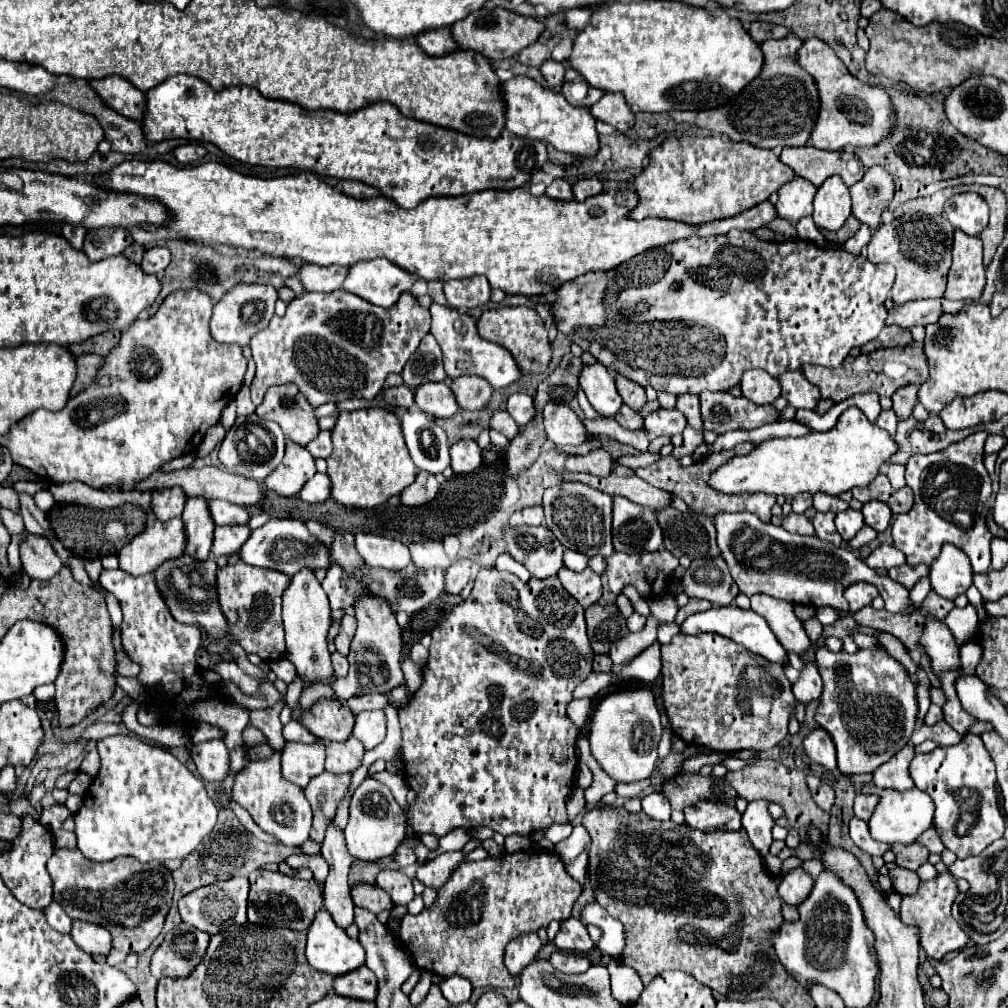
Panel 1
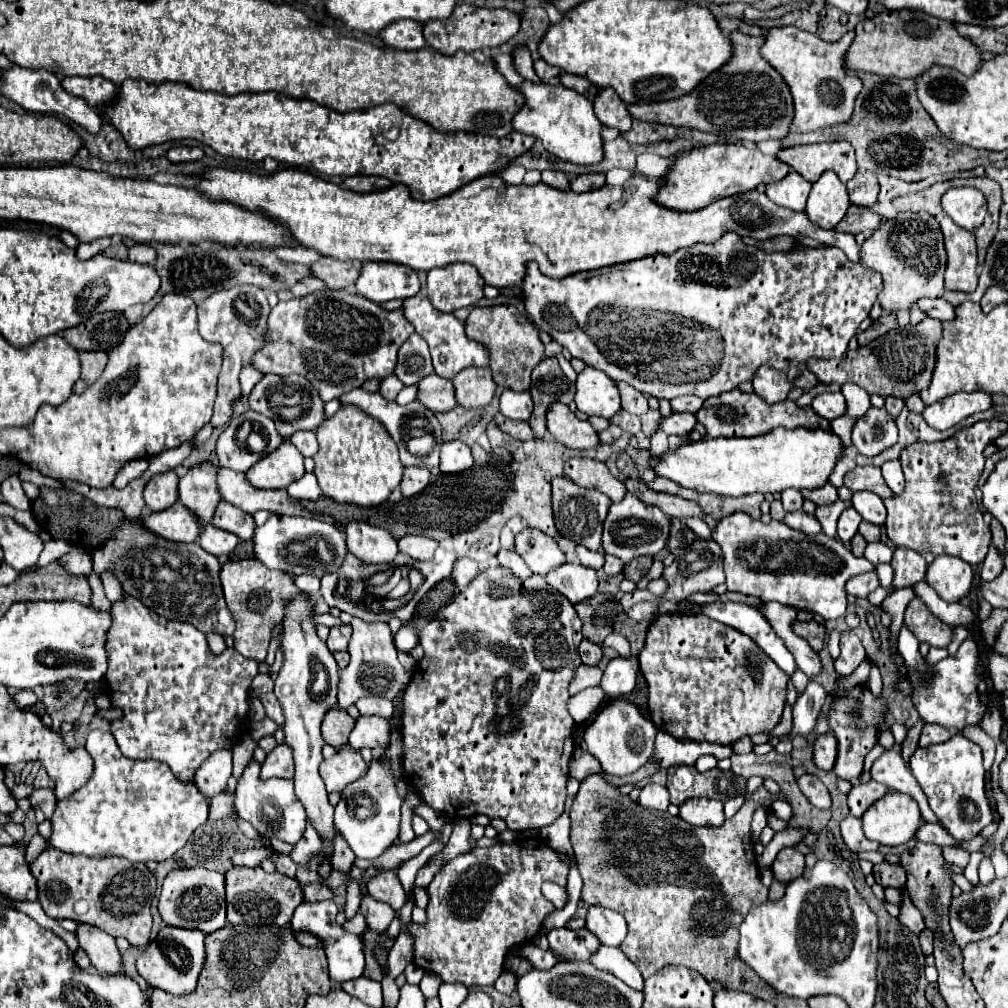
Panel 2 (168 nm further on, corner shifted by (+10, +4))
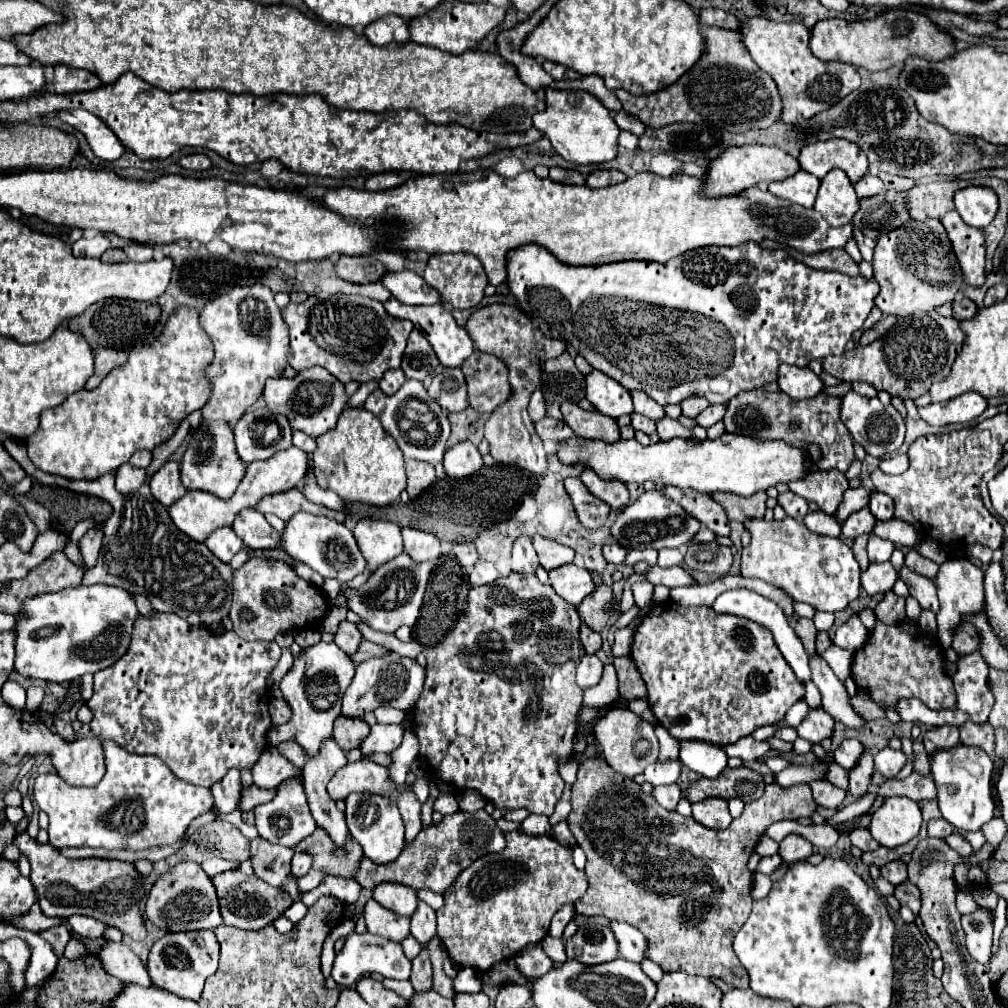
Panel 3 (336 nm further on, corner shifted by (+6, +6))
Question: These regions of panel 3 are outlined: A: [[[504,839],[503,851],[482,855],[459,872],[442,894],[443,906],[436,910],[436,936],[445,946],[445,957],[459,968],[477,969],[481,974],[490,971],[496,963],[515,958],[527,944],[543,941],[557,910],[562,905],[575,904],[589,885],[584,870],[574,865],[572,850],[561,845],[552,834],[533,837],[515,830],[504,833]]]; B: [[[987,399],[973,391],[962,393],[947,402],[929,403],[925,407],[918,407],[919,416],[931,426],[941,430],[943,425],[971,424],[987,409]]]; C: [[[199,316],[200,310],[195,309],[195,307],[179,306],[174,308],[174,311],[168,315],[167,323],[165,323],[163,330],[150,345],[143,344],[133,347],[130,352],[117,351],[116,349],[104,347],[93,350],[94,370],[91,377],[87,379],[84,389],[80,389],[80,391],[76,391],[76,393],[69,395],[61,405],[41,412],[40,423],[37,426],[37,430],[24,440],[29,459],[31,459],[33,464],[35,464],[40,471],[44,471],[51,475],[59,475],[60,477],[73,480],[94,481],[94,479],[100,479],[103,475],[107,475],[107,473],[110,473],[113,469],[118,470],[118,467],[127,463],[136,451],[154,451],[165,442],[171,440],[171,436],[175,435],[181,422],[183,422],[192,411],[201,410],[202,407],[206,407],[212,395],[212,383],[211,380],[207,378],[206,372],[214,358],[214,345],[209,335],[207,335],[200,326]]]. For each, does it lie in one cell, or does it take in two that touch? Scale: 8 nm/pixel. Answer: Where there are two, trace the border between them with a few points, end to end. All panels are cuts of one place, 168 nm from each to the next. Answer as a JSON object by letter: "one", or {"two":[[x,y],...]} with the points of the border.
{"A":"one","B":"one","C":{"two":[[128,352],[126,361],[115,366],[98,385],[92,389],[84,388]]}}

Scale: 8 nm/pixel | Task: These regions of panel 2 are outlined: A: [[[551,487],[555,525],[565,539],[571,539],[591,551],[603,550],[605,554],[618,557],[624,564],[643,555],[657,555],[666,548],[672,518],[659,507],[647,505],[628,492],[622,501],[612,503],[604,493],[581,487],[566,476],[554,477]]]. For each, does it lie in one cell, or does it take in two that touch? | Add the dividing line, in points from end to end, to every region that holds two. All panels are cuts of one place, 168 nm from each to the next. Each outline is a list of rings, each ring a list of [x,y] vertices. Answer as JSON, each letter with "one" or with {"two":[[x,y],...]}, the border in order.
{"A":{"two":[[612,503],[608,507],[602,524],[602,549]]}}

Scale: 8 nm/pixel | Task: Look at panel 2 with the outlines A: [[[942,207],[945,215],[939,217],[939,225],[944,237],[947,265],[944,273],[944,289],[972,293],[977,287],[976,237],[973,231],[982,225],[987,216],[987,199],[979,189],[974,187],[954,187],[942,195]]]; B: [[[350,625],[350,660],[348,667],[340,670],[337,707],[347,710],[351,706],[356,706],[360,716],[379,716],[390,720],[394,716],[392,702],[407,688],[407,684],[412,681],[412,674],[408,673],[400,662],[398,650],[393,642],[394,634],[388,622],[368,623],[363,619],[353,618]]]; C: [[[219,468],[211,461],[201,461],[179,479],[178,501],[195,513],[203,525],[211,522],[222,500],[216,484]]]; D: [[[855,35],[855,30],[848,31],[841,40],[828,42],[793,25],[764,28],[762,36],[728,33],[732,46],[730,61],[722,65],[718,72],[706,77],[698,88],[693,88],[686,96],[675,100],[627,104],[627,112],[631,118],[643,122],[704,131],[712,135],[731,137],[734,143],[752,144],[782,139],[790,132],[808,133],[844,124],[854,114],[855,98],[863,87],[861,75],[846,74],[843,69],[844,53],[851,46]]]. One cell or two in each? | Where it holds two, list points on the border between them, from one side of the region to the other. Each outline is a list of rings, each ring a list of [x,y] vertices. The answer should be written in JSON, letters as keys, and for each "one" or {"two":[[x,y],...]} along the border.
{"A":{"two":[[945,214],[957,224],[972,232]]},"B":{"two":[[391,702],[385,696],[363,696],[355,705]]},"C":"one","D":{"two":[[763,35],[759,53],[780,75],[791,95],[793,115],[790,131]]}}

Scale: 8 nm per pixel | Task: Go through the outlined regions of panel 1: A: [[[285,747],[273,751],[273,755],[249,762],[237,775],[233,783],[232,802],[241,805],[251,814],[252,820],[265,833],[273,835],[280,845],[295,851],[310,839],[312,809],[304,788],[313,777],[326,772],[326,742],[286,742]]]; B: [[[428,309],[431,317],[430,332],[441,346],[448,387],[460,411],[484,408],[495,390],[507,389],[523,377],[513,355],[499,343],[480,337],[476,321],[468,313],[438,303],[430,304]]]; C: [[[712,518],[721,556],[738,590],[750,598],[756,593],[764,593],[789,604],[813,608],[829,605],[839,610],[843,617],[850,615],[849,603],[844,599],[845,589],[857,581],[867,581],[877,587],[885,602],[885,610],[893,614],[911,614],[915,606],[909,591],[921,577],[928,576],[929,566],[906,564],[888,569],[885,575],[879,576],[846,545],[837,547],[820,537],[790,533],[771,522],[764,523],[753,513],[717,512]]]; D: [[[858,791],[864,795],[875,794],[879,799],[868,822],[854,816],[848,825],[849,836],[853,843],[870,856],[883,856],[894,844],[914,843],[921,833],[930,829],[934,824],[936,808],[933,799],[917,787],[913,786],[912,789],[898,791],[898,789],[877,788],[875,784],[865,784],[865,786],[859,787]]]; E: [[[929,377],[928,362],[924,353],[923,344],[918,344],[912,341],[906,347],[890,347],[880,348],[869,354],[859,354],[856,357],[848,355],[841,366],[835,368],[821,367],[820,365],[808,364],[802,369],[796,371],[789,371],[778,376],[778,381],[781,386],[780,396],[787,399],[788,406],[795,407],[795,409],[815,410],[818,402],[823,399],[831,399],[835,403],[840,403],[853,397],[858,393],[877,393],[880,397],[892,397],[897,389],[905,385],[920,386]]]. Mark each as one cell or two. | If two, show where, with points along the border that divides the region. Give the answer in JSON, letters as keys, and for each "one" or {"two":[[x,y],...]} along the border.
{"A":{"two":[[282,750],[280,759],[282,776],[303,788]]},"B":{"two":[[448,380],[462,374],[481,376],[494,390]]},"C":{"two":[[886,573],[892,580],[897,580],[909,590]]},"D":{"two":[[868,822],[869,833],[876,840],[890,845]]},"E":{"two":[[800,370],[812,384],[821,397]]}}

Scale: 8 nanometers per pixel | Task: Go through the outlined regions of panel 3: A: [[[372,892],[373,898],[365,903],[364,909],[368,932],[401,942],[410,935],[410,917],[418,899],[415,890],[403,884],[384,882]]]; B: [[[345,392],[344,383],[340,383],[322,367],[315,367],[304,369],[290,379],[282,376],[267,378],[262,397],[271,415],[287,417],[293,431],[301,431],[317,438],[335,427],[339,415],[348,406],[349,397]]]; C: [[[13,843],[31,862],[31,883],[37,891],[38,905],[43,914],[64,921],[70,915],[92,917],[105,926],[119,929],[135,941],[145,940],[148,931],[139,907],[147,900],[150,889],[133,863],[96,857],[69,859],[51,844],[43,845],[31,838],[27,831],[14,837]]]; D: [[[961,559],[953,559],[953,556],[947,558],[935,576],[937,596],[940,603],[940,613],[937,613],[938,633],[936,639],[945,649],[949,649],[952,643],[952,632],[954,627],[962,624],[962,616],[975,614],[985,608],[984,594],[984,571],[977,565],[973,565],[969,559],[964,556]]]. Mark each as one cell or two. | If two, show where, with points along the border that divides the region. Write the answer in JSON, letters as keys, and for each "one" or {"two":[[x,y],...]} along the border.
{"A":{"two":[[371,898],[374,898],[380,904],[398,914],[404,914],[409,917]]},"B":"one","C":"one","D":"one"}

